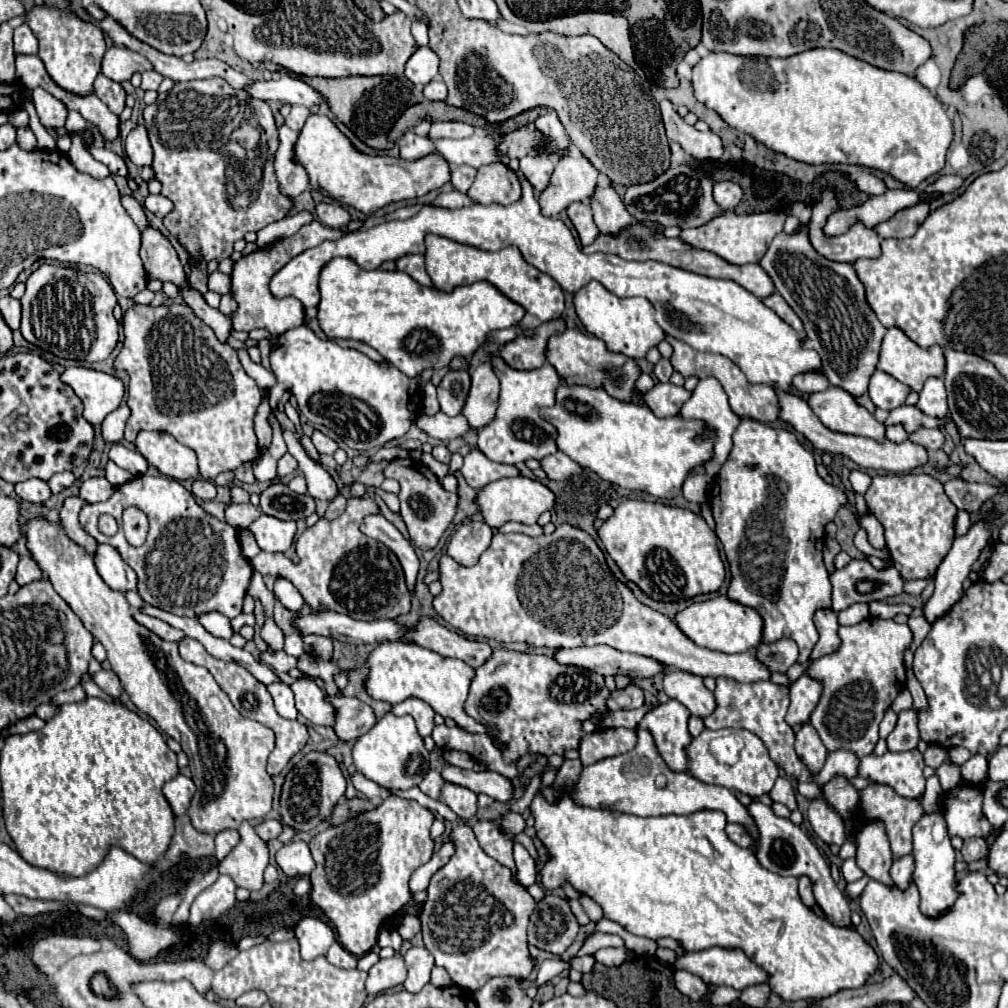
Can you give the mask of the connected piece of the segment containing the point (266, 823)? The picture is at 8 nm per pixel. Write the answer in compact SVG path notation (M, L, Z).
M263 820L263 822L259 822L259 824L255 826L255 832L257 832L265 842L269 842L269 840L273 840L273 838L277 838L277 836L281 834L281 824L279 824L277 820Z

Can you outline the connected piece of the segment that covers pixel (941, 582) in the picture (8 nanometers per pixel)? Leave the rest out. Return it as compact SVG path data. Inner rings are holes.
M989 520L971 526L965 536L955 538L953 548L949 550L949 554L943 558L943 562L939 564L939 568L937 568L937 572L935 572L935 592L933 592L933 596L927 600L925 610L923 610L925 618L927 618L931 624L933 624L937 618L941 618L943 614L947 614L947 612L951 610L951 606L955 606L955 602L963 596L963 588L961 588L963 580L969 576L971 566L973 566L973 562L979 558L981 550L983 550L985 546L989 546L991 542L993 542L993 538L991 538Z

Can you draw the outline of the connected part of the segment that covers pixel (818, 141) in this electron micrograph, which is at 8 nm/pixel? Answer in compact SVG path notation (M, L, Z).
M813 48L803 54L795 54L791 58L763 58L763 56L745 58L745 56L733 56L733 54L723 54L723 52L711 52L709 56L701 58L701 62L693 68L693 90L695 90L695 98L703 102L705 106L709 106L711 110L715 110L731 128L737 128L739 132L753 136L757 142L765 144L773 152L785 154L787 158L793 158L805 164L855 164L863 168L875 168L875 170L889 174L891 178L905 184L907 188L917 188L921 182L925 182L927 178L943 170L945 154L953 140L953 126L951 126L951 118L947 116L945 106L925 86L921 86L915 78L907 78L905 74L879 70L863 60L851 58L849 54L843 54L841 50Z

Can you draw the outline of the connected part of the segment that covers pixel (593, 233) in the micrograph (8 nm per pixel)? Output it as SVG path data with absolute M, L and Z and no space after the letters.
M573 202L567 208L567 216L569 216L569 220L573 222L573 226L575 226L577 234L579 234L581 246L591 244L599 236L599 228L593 222L593 214L591 214L591 206L589 204Z

